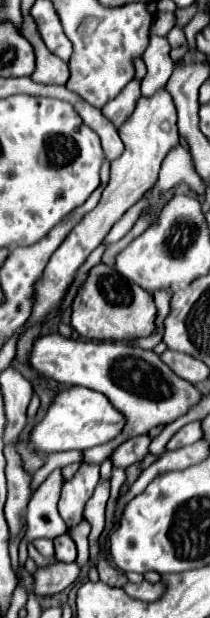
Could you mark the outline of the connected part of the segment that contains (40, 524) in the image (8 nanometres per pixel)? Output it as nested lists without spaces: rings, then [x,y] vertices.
[[[54,470],[34,492],[32,504],[28,506],[26,522],[28,530],[21,539],[18,554],[19,562],[24,565],[28,558],[27,546],[36,538],[56,538],[66,532],[64,520],[58,514],[58,500],[62,492],[62,474]]]

